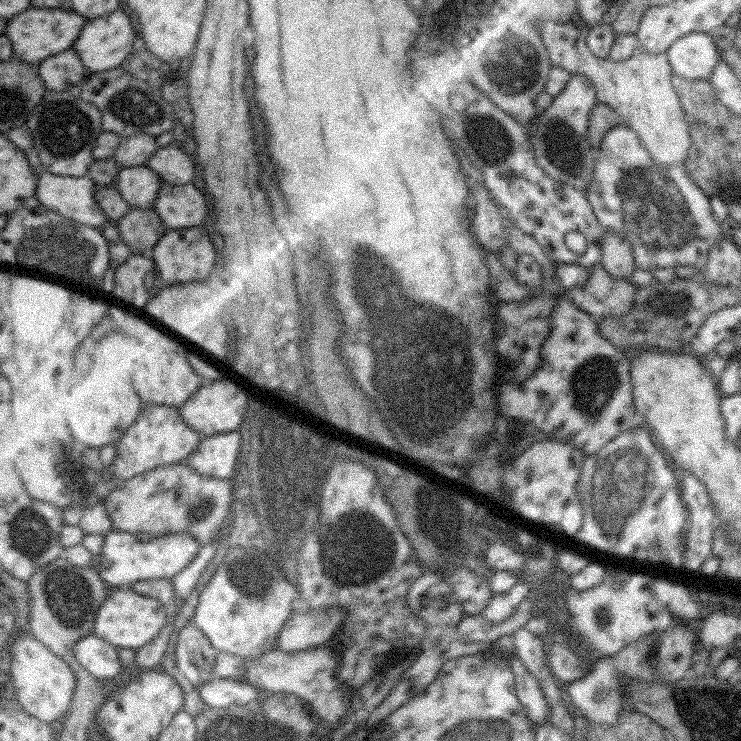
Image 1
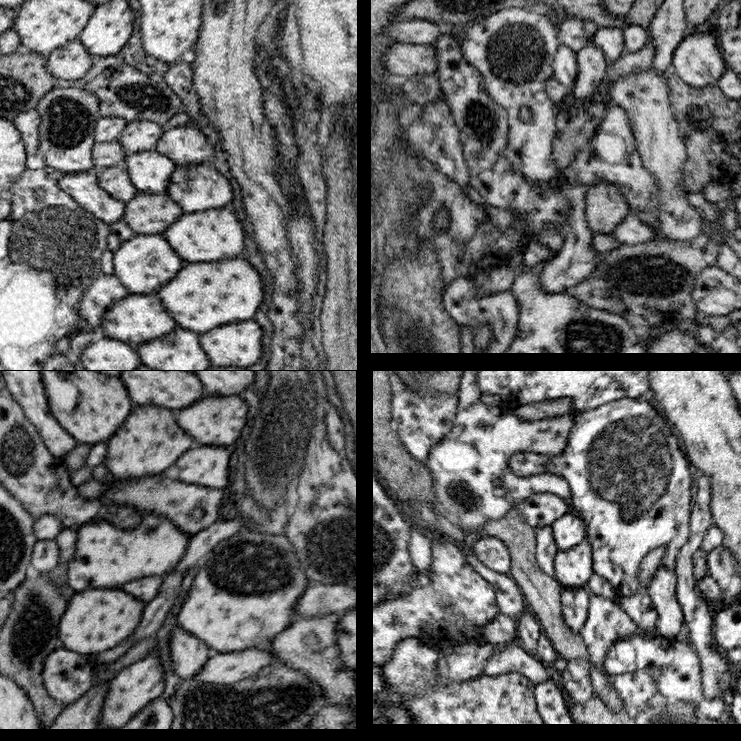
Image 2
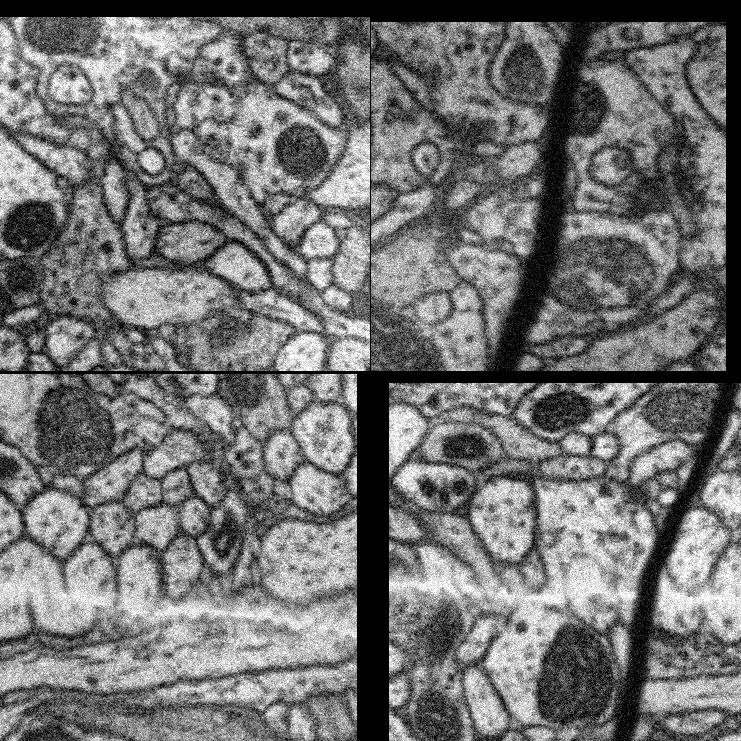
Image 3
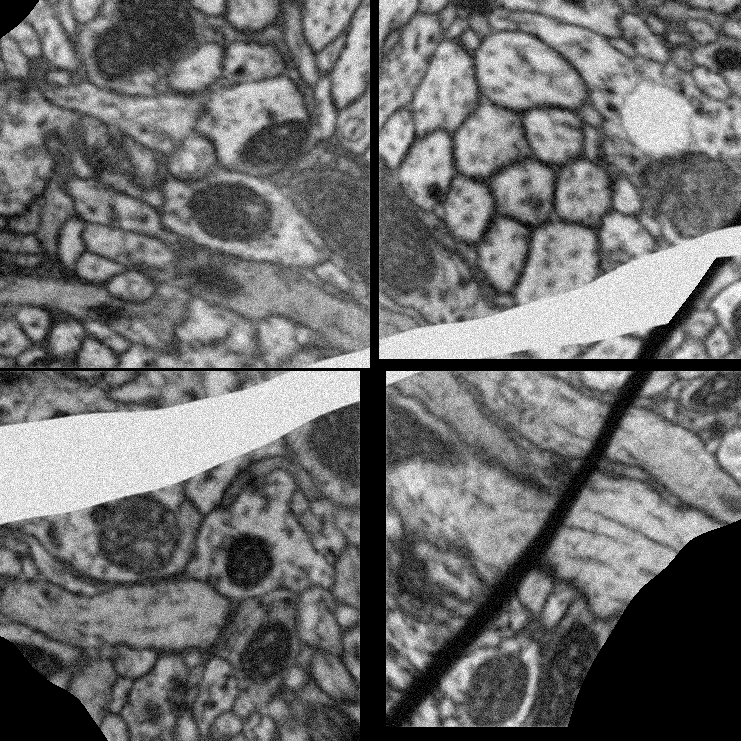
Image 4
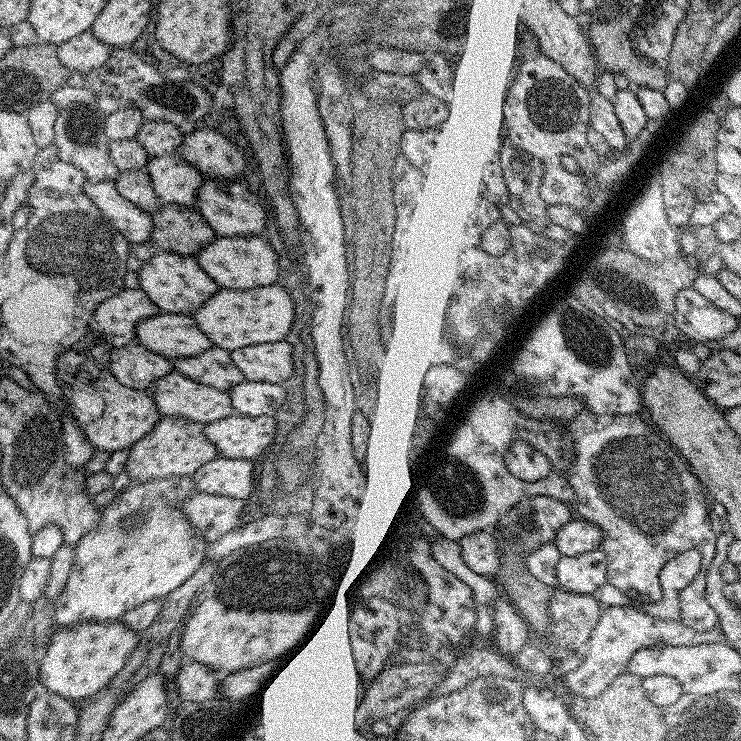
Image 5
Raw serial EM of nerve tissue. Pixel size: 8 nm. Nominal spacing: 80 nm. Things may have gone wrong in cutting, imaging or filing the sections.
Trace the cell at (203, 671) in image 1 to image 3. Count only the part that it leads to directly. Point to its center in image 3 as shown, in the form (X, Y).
(485, 627)

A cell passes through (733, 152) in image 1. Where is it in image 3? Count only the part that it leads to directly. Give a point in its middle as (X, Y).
(238, 345)

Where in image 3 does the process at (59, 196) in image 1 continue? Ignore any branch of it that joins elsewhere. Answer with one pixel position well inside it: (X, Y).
(110, 486)

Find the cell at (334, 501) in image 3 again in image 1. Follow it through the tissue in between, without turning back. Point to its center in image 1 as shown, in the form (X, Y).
(104, 44)

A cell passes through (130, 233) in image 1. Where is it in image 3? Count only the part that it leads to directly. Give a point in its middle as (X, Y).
(113, 527)

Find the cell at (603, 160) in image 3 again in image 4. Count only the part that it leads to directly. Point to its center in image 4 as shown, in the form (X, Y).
(109, 526)

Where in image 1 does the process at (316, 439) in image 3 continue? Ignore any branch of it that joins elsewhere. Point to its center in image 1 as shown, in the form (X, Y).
(39, 34)

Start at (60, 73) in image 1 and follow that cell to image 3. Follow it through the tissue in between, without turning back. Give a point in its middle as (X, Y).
(280, 456)

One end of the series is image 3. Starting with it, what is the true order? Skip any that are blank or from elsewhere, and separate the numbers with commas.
3, 5, 2, 4, 1

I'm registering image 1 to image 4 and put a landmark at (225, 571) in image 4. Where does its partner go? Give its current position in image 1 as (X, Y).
(618, 388)

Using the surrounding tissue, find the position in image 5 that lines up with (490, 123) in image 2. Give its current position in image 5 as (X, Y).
(535, 166)

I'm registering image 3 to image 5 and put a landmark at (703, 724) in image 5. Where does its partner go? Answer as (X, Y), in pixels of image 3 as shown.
(400, 349)

